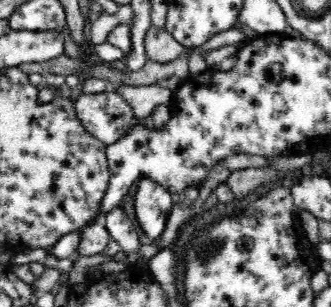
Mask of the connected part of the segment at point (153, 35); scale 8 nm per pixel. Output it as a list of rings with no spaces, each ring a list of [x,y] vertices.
[[[154,26],[145,34],[144,46],[147,57],[160,64],[172,62],[184,52],[184,48],[170,33]]]

